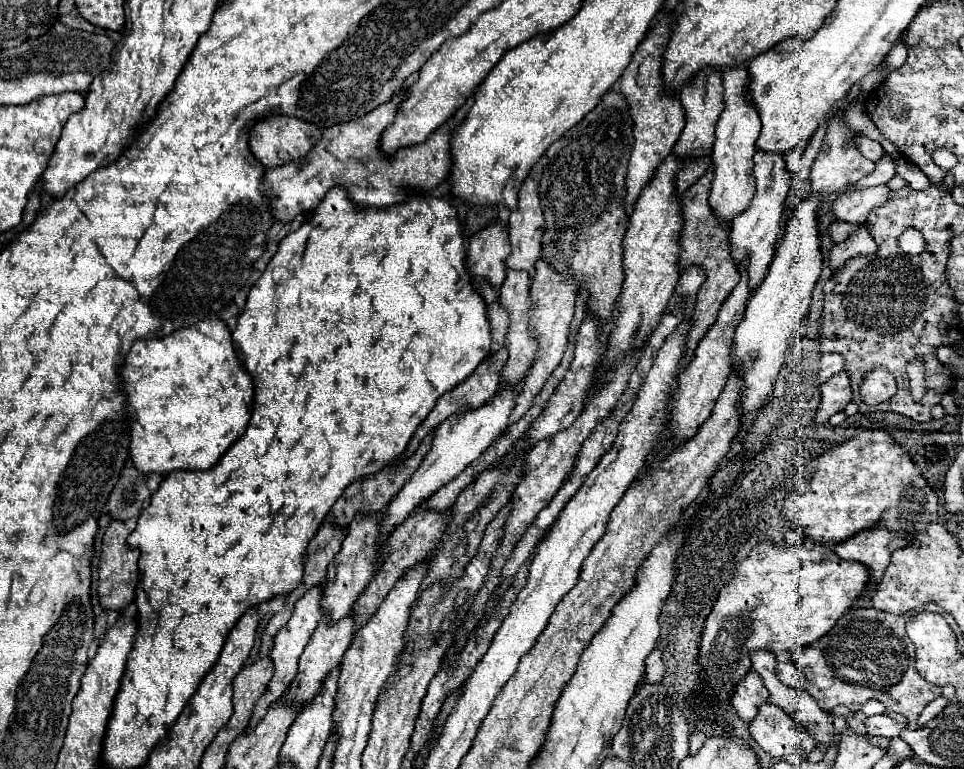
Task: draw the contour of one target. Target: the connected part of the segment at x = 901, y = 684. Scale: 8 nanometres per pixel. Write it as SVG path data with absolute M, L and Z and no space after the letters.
M874 607L850 609L822 639L812 643L810 647L802 647L792 653L792 661L798 665L802 675L806 675L806 691L826 711L832 711L836 705L846 705L850 711L858 711L864 701L878 699L884 703L888 711L904 715L908 723L916 723L922 709L940 695L940 687L928 683L916 671L914 643L908 639L904 623L906 615L892 615L886 611L878 611Z

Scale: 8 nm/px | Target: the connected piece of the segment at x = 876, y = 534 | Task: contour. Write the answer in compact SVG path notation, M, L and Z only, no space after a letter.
M874 527L874 531L864 531L854 535L854 539L846 539L846 543L834 545L834 553L842 559L852 559L860 561L868 571L870 571L870 581L866 583L866 589L862 595L856 599L858 607L868 607L872 601L872 595L876 593L878 581L882 579L890 553L898 547L906 547L908 541L896 537L890 531L882 531L882 527Z

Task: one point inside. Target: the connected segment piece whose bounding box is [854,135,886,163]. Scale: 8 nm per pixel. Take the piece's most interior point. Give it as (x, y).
(870, 149)

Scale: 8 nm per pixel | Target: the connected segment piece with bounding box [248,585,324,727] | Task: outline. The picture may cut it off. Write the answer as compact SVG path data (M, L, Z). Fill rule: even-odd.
M316 585L316 587L308 589L308 591L304 593L304 597L296 603L290 621L288 621L288 623L278 631L278 635L274 637L274 647L272 647L272 651L270 651L270 655L272 655L272 659L274 659L274 675L272 675L272 679L270 679L270 683L268 683L264 695L256 701L254 711L252 711L252 719L250 719L250 725L248 725L248 727L256 727L256 725L258 725L258 721L262 719L262 715L266 715L266 707L270 707L270 703L272 703L274 699L278 699L278 695L282 695L282 693L288 689L290 681L294 679L294 675L296 675L296 671L298 671L298 659L300 659L302 651L306 649L306 645L310 643L310 635L314 633L314 629L318 627L318 623L320 623L320 619L322 619L324 609L322 609L322 603L320 603L320 601L322 601L322 587Z

